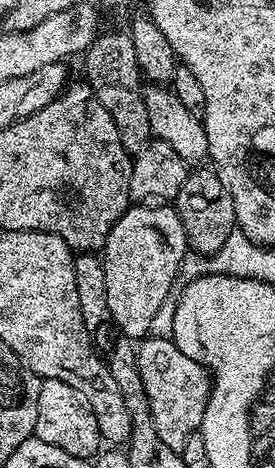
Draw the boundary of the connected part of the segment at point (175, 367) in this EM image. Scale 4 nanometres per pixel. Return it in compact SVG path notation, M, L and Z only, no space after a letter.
M149 336L137 346L139 376L149 401L155 432L169 448L181 451L188 438L200 431L205 410L209 406L211 375L191 356L183 356L169 336Z

